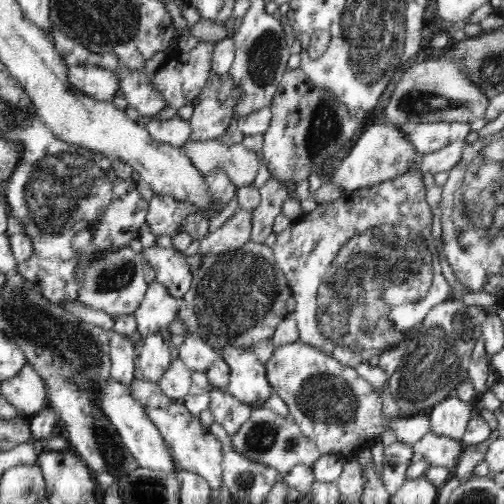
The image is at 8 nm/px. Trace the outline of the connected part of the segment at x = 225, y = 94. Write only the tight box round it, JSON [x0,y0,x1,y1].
[189,73,240,141]

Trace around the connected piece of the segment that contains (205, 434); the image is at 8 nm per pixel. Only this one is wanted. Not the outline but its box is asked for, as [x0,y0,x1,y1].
[145,401,224,489]

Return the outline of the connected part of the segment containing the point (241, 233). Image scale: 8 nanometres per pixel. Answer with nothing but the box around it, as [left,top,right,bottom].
[199,209,253,256]

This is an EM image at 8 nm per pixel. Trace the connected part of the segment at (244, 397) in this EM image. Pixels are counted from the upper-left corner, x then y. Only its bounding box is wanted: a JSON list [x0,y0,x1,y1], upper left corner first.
[218,345,272,402]

